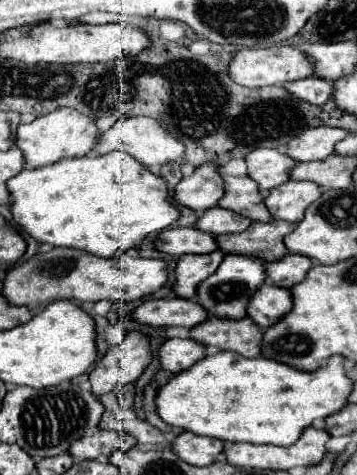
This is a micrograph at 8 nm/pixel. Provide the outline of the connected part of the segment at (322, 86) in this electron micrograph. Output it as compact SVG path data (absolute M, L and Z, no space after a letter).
M310 76L304 80L296 80L292 84L284 86L292 96L312 102L312 104L326 104L334 94L334 84L328 80L322 80L318 76Z

